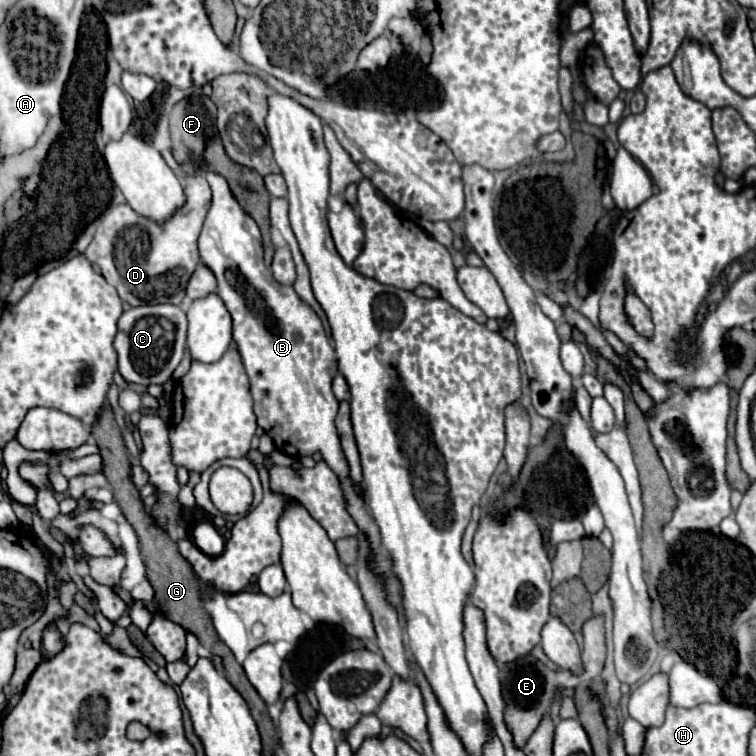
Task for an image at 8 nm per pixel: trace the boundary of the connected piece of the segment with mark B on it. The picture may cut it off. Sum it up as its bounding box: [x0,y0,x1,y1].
[199,172,391,572]

